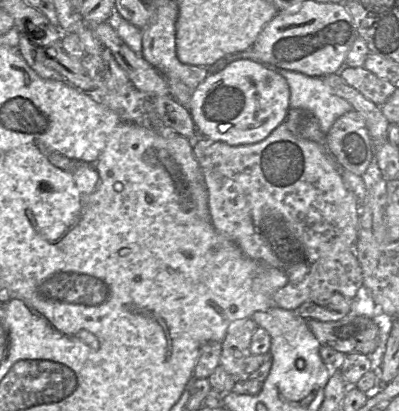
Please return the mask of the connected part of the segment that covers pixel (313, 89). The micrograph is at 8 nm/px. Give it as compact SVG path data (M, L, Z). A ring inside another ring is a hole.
M289 70L278 71L289 85L290 108L311 111L325 135L340 116L352 109L347 100L334 94L322 77L311 77Z

